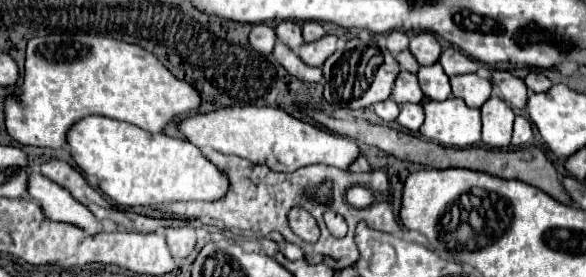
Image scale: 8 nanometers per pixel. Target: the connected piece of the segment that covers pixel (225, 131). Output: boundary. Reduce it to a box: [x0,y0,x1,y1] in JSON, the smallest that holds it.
[178,107,362,171]

